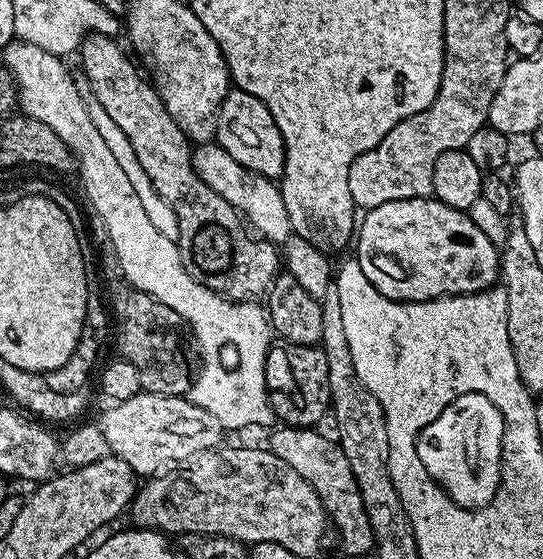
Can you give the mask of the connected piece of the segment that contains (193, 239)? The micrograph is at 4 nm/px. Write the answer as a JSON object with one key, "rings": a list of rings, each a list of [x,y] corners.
{"rings":[[[88,34],[83,37],[83,43],[79,45],[78,59],[83,59],[83,72],[90,88],[90,95],[95,96],[101,102],[105,111],[117,122],[118,129],[129,138],[129,144],[133,146],[137,162],[141,164],[142,170],[148,175],[153,190],[170,206],[177,216],[177,225],[180,236],[177,241],[181,262],[188,274],[199,274],[203,278],[203,284],[209,290],[213,290],[218,296],[226,296],[229,300],[240,302],[251,302],[262,297],[273,284],[277,273],[281,268],[281,256],[276,245],[263,242],[259,245],[254,240],[256,237],[249,231],[248,225],[225,198],[214,193],[209,186],[197,176],[196,170],[191,165],[192,141],[187,135],[169,118],[169,110],[165,110],[163,99],[158,91],[135,69],[130,58],[123,53],[123,48],[118,44],[118,39],[102,34]]]}

